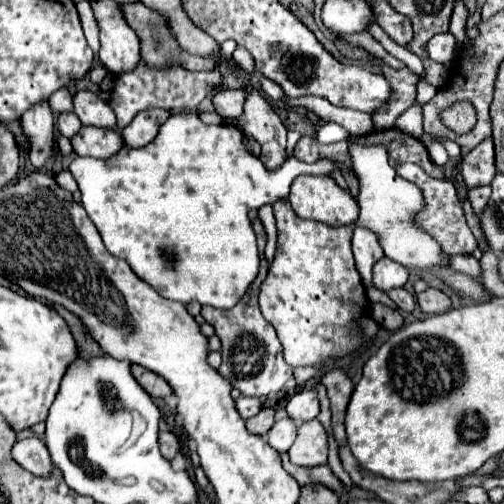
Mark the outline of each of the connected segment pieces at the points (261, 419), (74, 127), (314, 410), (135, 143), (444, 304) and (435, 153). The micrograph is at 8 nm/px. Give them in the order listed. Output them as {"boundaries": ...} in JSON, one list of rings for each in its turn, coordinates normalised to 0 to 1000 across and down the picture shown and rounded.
{"boundaries":[[[[522,808],[506,827],[490,831],[490,851],[498,859],[506,859],[506,863],[526,863],[546,839],[542,827],[546,827],[546,815],[534,812],[534,808]]],[[[121,224],[113,232],[113,256],[117,256],[121,268],[141,276],[161,256],[161,240],[157,240],[157,232],[149,224]]],[[[601,772],[585,780],[569,804],[569,823],[589,839],[617,835],[633,823],[633,788],[625,772]]],[[[292,216],[276,224],[240,264],[248,276],[248,288],[256,292],[288,292],[296,280],[304,280],[315,264],[315,252],[335,236],[331,216]]],[[[847,573],[847,577],[831,581],[827,601],[831,601],[835,617],[847,625],[863,625],[863,621],[879,621],[879,617],[895,613],[895,593],[871,573]]],[[[859,280],[851,292],[851,312],[855,312],[855,319],[863,323],[863,327],[871,327],[871,331],[879,331],[883,323],[887,323],[887,315],[891,315],[891,308],[887,308],[887,300],[883,300],[883,292],[875,288],[875,284],[867,284],[867,280]]]]}

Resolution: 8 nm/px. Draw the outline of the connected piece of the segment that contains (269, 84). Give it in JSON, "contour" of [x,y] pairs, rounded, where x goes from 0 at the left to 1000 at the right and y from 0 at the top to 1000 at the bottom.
{"contour":[[[518,157],[518,177],[522,177],[522,185],[530,188],[530,192],[538,192],[542,200],[554,200],[558,192],[562,192],[562,177],[554,177],[554,169],[546,165],[546,161],[538,161],[538,157]]]}

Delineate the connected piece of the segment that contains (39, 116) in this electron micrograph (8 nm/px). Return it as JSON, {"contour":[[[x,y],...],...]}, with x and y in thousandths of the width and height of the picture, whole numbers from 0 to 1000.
{"contour":[[[81,200],[46,224],[42,232],[46,260],[62,284],[56,312],[69,335],[81,335],[85,323],[105,308],[105,220],[97,200]]]}

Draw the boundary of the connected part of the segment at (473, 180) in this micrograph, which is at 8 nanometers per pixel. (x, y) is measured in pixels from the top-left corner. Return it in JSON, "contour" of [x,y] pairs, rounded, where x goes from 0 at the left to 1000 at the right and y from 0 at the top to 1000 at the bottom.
{"contour":[[[978,276],[954,280],[954,288],[931,300],[915,319],[915,347],[927,371],[974,367],[982,343],[986,339],[978,312]]]}

